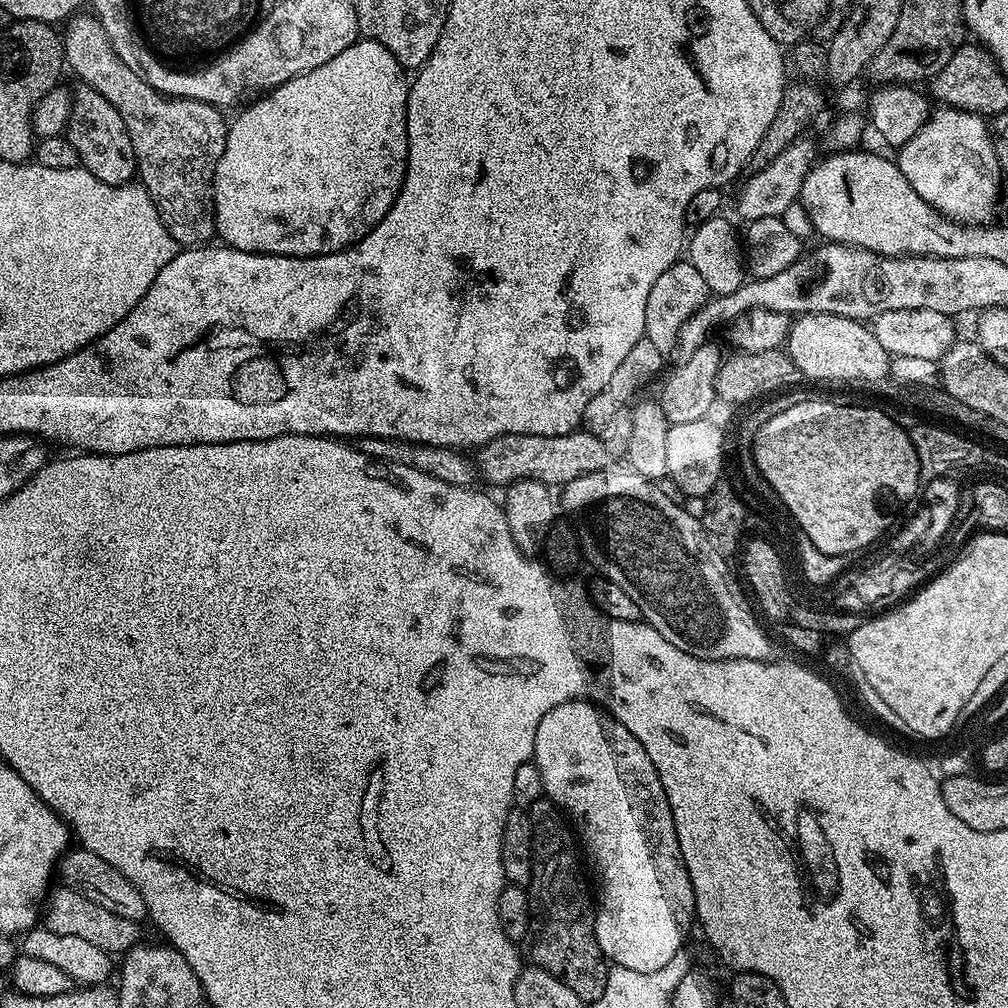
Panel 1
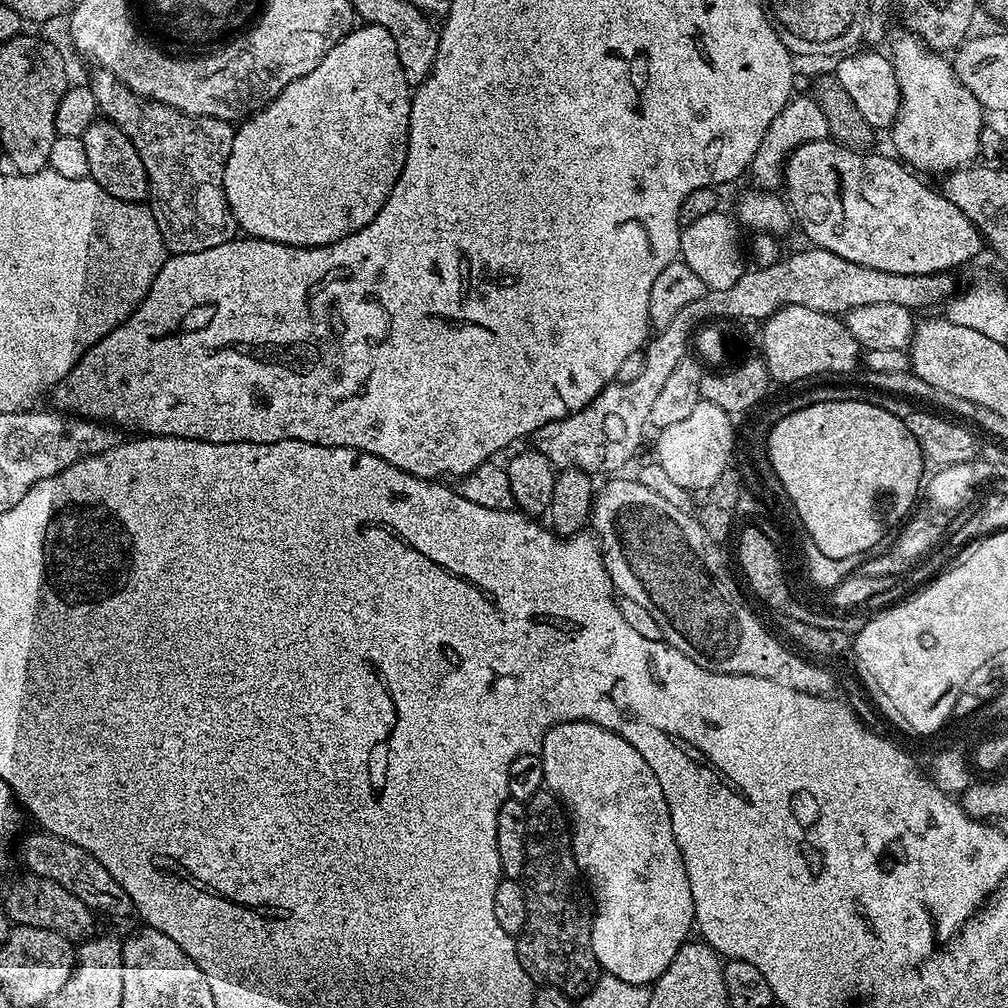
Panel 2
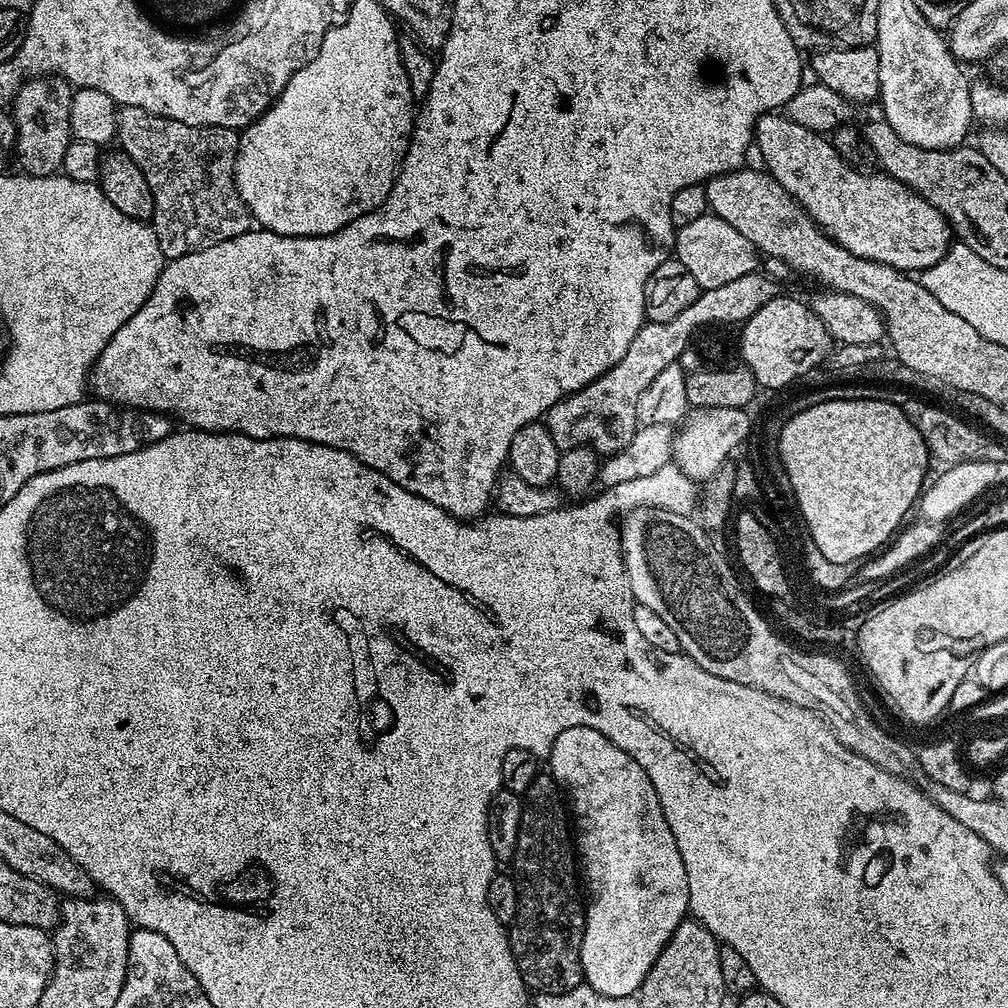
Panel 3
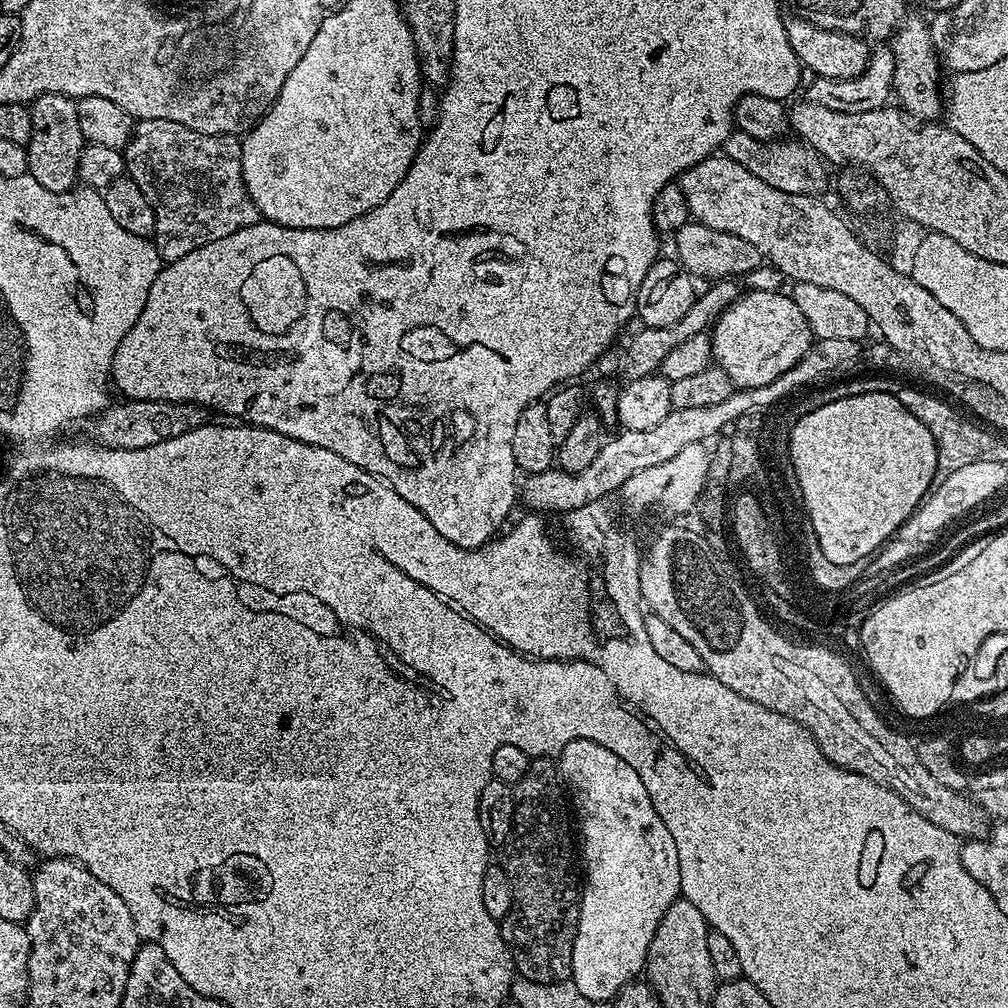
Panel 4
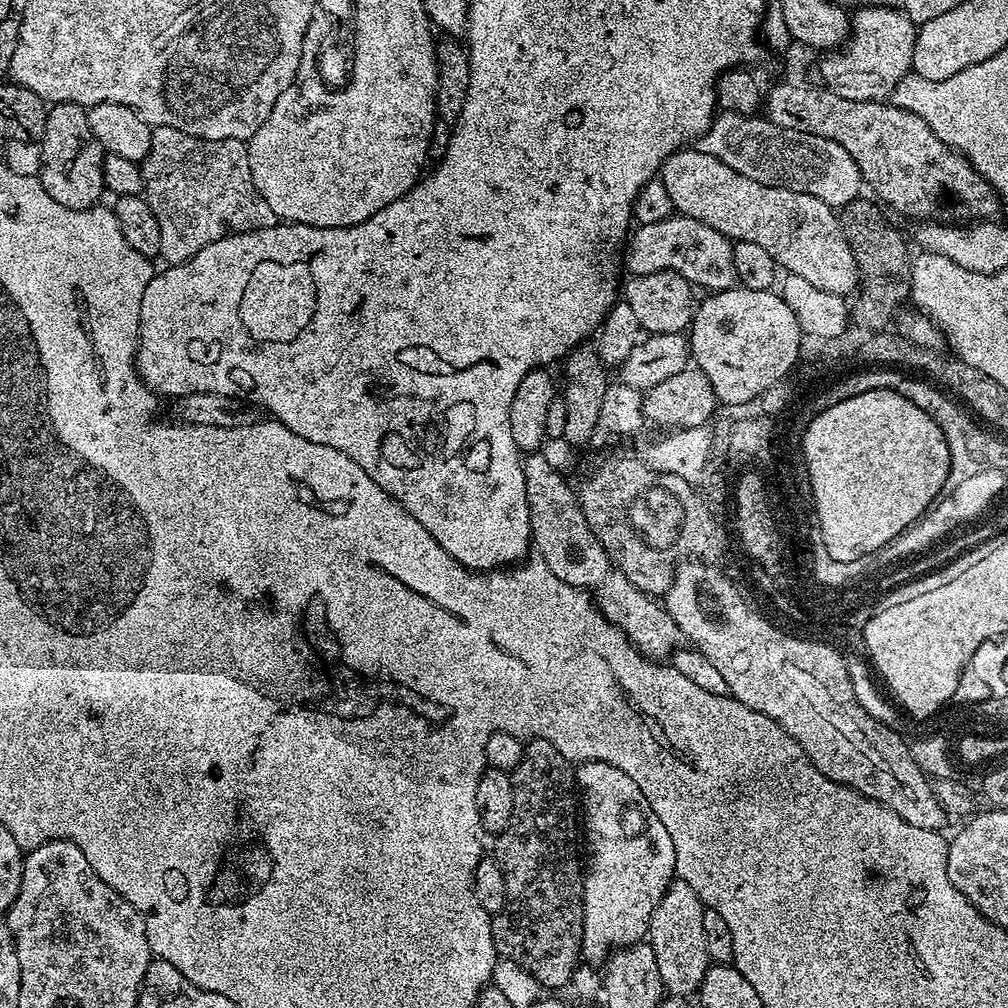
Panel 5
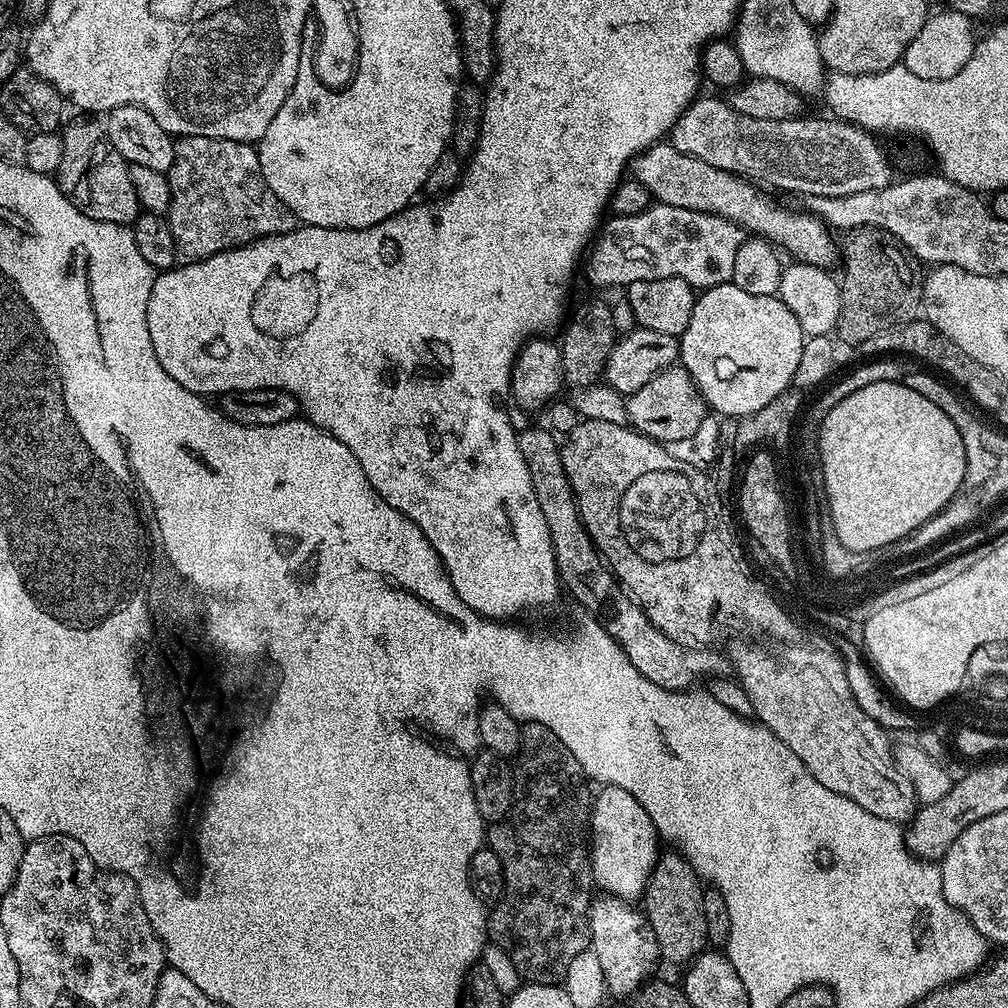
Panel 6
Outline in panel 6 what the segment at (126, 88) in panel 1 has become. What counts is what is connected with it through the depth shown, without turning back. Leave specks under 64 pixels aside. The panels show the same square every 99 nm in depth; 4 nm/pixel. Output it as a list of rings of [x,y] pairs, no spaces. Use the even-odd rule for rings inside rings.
[[[182,136],[175,141],[172,165],[166,173],[171,202],[168,204],[166,223],[174,240],[177,257],[181,261],[205,260],[231,248],[241,248],[264,236],[281,236],[298,227],[292,211],[264,184],[260,173],[257,149],[243,140],[219,140],[201,136]]]

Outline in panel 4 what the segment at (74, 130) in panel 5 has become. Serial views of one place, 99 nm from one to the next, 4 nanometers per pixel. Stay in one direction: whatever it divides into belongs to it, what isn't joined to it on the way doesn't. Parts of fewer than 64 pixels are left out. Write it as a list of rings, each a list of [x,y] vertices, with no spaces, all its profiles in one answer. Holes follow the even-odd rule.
[[[42,94],[31,101],[32,136],[27,142],[28,175],[51,192],[71,192],[77,187],[78,158],[86,143],[78,126],[76,100],[62,94]]]

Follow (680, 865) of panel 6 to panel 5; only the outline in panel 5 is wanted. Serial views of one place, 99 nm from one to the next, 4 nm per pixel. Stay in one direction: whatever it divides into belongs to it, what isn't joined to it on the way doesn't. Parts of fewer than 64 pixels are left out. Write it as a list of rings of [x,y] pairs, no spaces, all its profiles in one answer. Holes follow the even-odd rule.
[[[677,879],[650,918],[646,943],[654,950],[658,974],[662,974],[664,987],[671,995],[691,997],[699,993],[702,978],[706,978],[710,961],[706,954],[706,933],[702,930],[704,909],[698,894],[690,890],[685,880]]]

